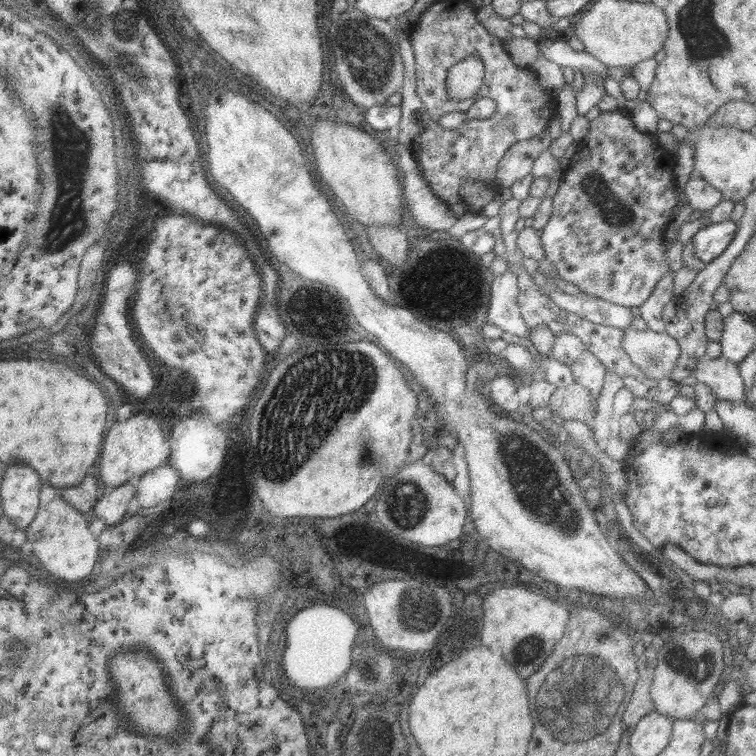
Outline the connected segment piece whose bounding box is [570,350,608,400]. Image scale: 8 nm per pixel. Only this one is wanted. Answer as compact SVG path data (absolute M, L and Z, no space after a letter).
M585 350L570 368L574 382L584 386L590 392L590 396L597 400L604 384L604 377L608 372L606 366L594 354Z

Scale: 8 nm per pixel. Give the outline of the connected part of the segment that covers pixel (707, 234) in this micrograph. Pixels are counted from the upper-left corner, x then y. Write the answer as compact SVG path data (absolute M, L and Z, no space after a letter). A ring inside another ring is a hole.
M730 219L702 227L692 238L695 258L706 265L713 262L728 248L736 228Z

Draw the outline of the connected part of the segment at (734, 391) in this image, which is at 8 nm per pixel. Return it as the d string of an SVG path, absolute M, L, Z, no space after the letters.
M704 355L696 362L692 374L698 382L708 386L718 400L743 404L746 399L746 386L738 367L739 365L722 356L710 359Z

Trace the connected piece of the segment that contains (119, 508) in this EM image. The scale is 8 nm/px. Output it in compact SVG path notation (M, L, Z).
M133 478L131 482L107 489L100 494L93 506L96 518L104 520L108 526L122 522L128 515L126 512L128 503L135 498L137 481L138 478Z

